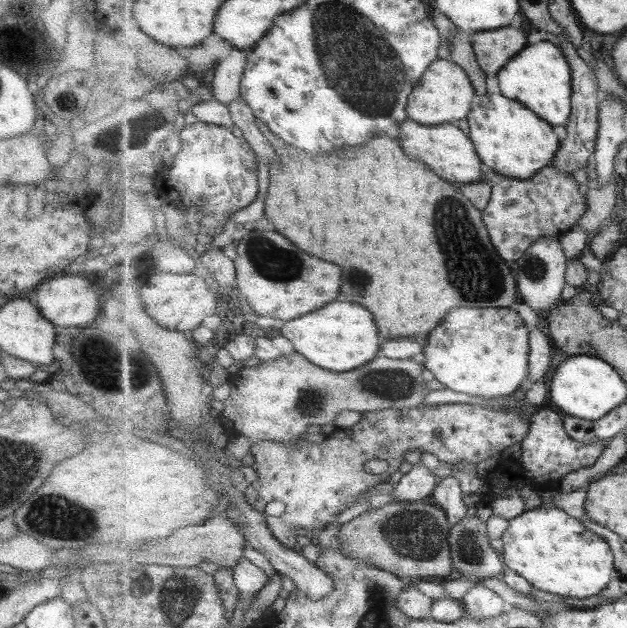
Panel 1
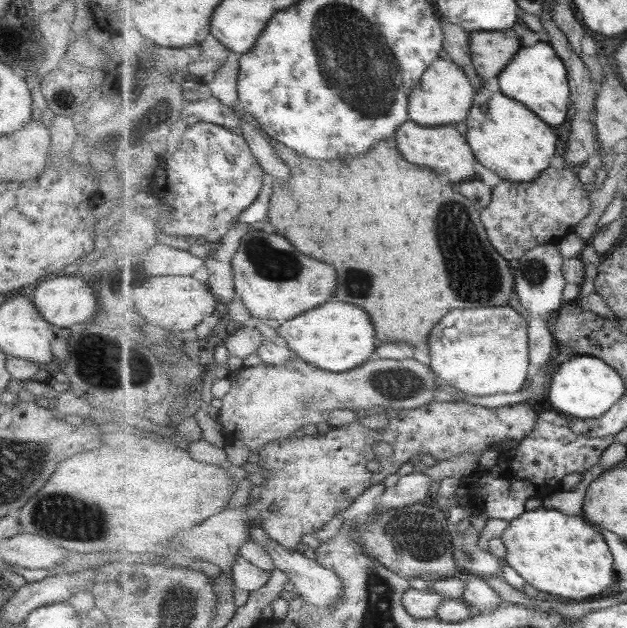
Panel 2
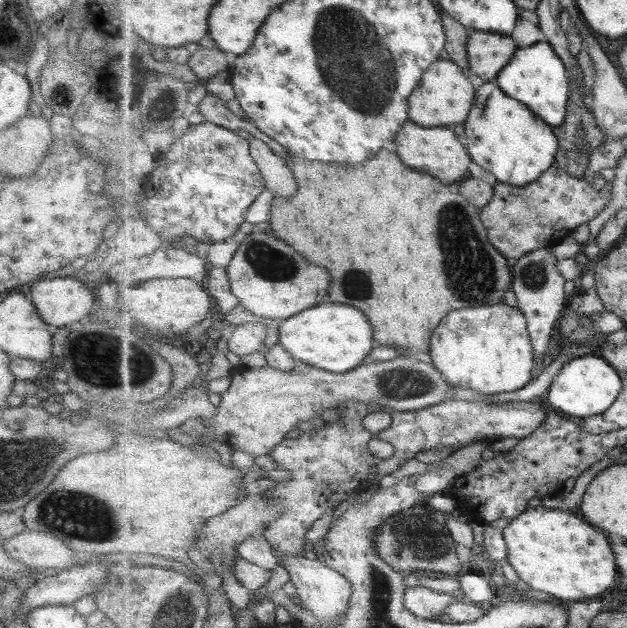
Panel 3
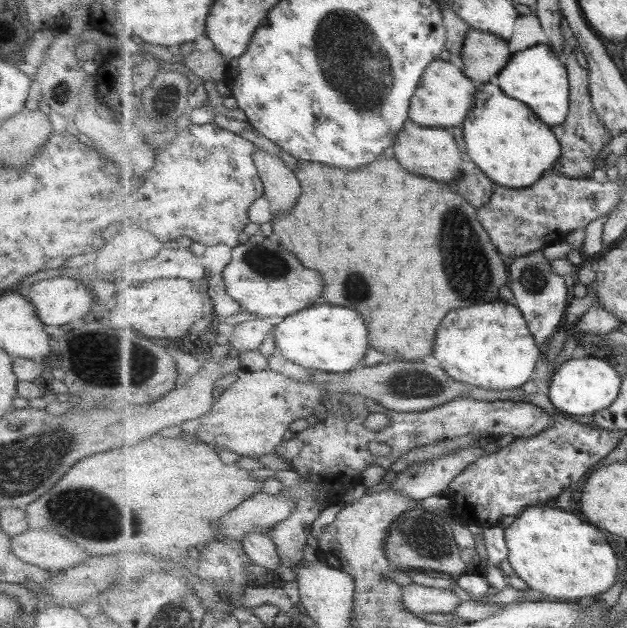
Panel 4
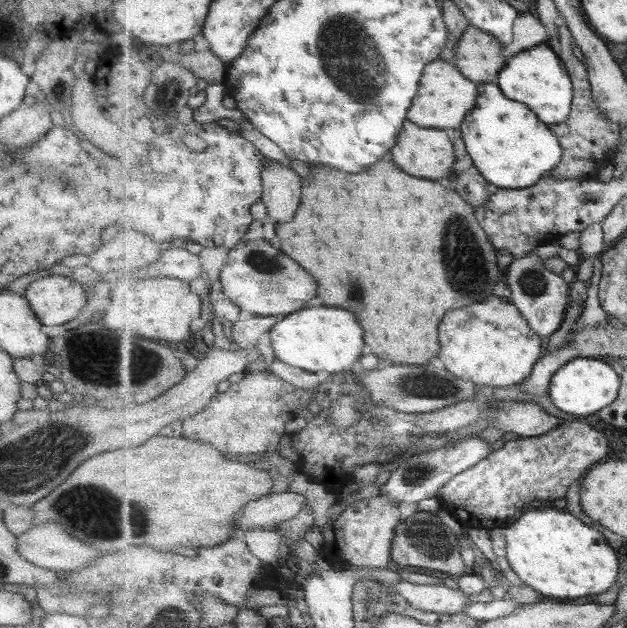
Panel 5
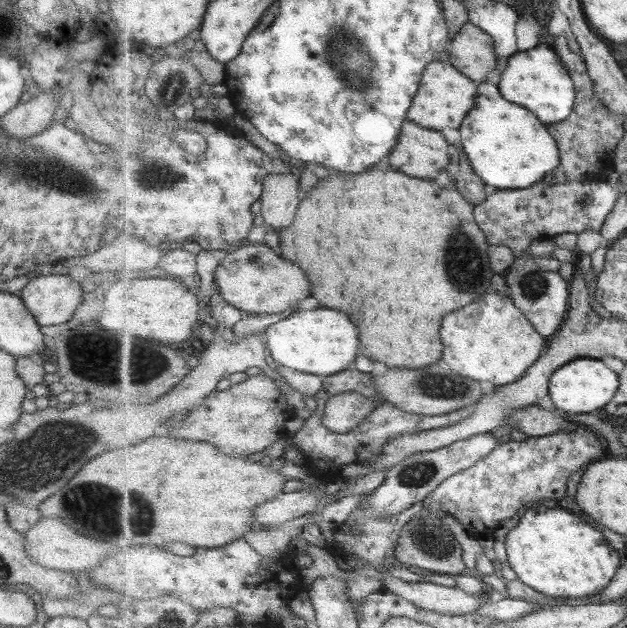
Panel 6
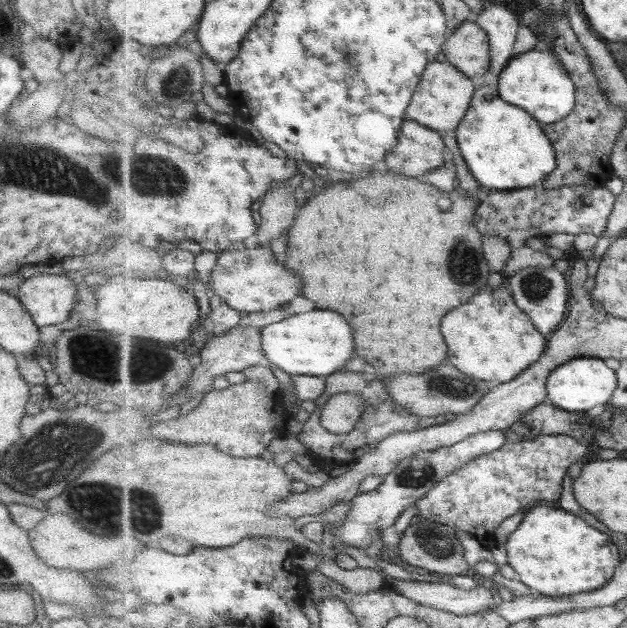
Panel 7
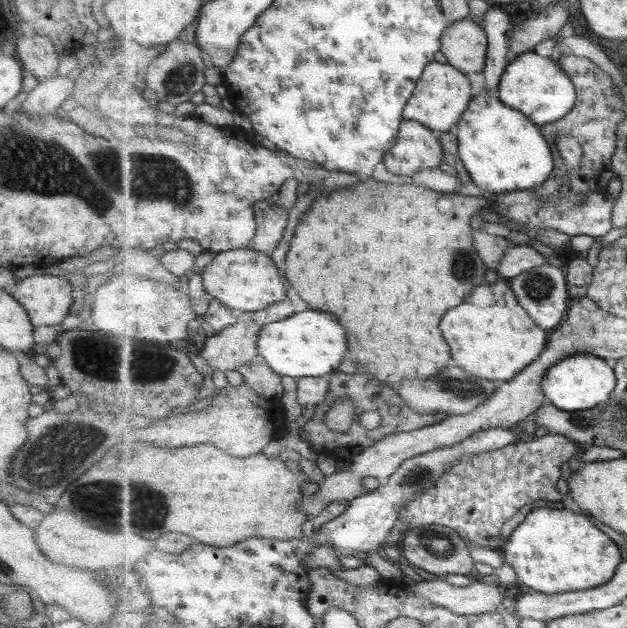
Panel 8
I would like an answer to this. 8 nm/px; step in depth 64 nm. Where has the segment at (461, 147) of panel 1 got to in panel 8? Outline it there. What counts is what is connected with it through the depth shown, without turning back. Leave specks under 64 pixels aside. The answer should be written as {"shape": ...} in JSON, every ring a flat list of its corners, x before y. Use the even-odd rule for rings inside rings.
{"shape":[[414,120,401,125,400,135,384,164,395,179,410,179,426,168,435,168,443,162,443,148,438,133]]}

